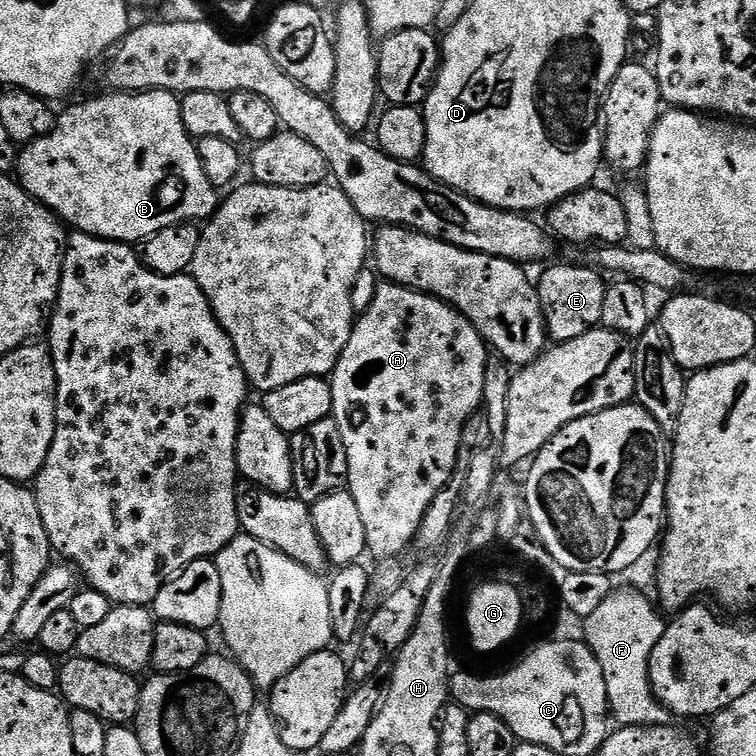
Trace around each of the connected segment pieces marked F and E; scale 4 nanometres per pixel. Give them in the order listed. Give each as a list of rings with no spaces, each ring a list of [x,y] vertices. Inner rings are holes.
[[[624,588],[621,592],[620,589],[613,590],[606,602],[602,602],[602,606],[598,606],[598,610],[594,610],[594,614],[583,621],[583,639],[598,658],[598,666],[602,666],[602,674],[606,678],[611,719],[625,728],[643,724],[668,724],[670,720],[668,709],[652,693],[648,677],[650,654],[663,638],[666,627],[665,617],[653,601],[652,604],[642,593],[632,588]]]
[[[556,264],[541,274],[536,284],[544,326],[553,341],[582,338],[600,324],[602,302],[606,302],[606,280],[595,267],[579,268],[576,264]]]

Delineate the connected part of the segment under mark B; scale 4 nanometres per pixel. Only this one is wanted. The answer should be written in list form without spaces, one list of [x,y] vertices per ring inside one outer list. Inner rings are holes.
[[[117,92],[107,93],[109,96],[96,96],[93,100],[84,100],[73,108],[61,111],[56,117],[54,130],[34,142],[23,145],[18,156],[19,183],[49,212],[55,214],[69,229],[85,232],[88,236],[95,236],[97,240],[115,240],[129,246],[139,245],[141,242],[156,236],[162,230],[173,228],[179,224],[193,222],[207,222],[216,215],[221,203],[221,193],[206,178],[206,170],[202,170],[202,158],[197,141],[189,136],[186,126],[182,122],[180,109],[181,97],[174,92]]]

